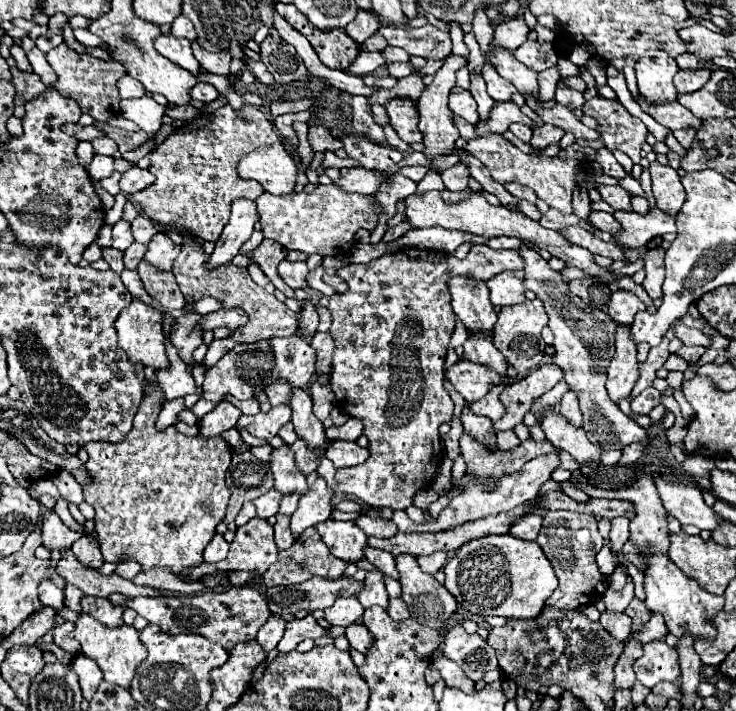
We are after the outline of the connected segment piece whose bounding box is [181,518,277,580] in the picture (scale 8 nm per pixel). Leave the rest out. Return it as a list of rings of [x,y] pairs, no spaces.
[[[251,518],[245,526],[237,528],[237,536],[231,542],[229,554],[223,562],[217,564],[201,564],[191,572],[183,572],[181,576],[187,580],[201,580],[205,574],[213,574],[217,570],[245,570],[257,576],[263,576],[267,568],[277,560],[277,546],[273,538],[273,526],[263,518]]]

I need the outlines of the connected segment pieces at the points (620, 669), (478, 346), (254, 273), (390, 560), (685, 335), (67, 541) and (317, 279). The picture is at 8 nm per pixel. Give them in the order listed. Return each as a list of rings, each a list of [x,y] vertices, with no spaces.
[[[631,640],[615,664],[615,688],[627,688],[627,690],[633,688],[637,680],[633,672],[633,662],[639,656],[641,656],[641,642]]]
[[[473,334],[467,338],[463,348],[465,348],[465,354],[463,354],[465,360],[483,364],[483,366],[495,370],[497,374],[501,374],[503,378],[507,378],[507,360],[503,358],[501,352],[497,352],[497,348],[491,342],[491,336]]]
[[[249,264],[249,274],[261,288],[265,288],[267,292],[275,292],[275,286],[271,284],[271,280],[267,280],[267,276],[263,274],[263,270],[257,264]]]
[[[367,546],[367,548],[365,548],[365,558],[367,558],[375,568],[379,568],[385,576],[391,576],[391,578],[399,580],[399,572],[397,572],[397,568],[395,568],[395,558],[393,558],[389,552],[383,552],[383,550],[377,550],[377,548]]]
[[[677,324],[677,326],[675,326],[675,336],[677,336],[685,346],[703,346],[703,348],[709,348],[709,344],[711,344],[711,338],[709,338],[703,330],[687,328],[685,324]]]
[[[47,512],[43,516],[43,546],[47,550],[63,552],[63,548],[71,548],[75,540],[79,540],[83,534],[67,528],[61,518],[55,512]]]
[[[319,264],[315,270],[309,270],[309,274],[307,274],[307,284],[309,284],[311,288],[323,292],[325,296],[331,296],[331,294],[335,294],[335,290],[323,282],[323,274],[325,274],[323,264]]]

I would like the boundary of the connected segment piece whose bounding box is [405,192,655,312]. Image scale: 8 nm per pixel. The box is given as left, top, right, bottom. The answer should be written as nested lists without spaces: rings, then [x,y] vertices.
[[[425,192],[425,194],[411,194],[407,200],[405,200],[405,210],[407,210],[407,218],[414,229],[429,228],[429,226],[441,226],[441,228],[447,228],[447,230],[465,230],[465,232],[471,232],[471,234],[481,234],[481,236],[517,236],[521,240],[529,240],[533,244],[537,244],[537,248],[543,248],[547,250],[551,256],[557,256],[561,258],[563,262],[569,262],[569,264],[575,264],[577,268],[581,268],[583,272],[587,274],[595,274],[595,276],[601,276],[609,282],[609,288],[615,292],[615,290],[629,290],[633,294],[639,296],[639,300],[647,306],[649,312],[655,312],[655,306],[653,306],[653,300],[649,298],[649,294],[645,292],[645,288],[641,284],[635,284],[631,276],[623,276],[623,278],[615,278],[615,274],[605,268],[605,266],[599,266],[595,262],[595,256],[591,252],[587,252],[585,248],[577,246],[577,244],[571,244],[565,236],[561,236],[559,232],[555,230],[547,230],[543,228],[539,222],[527,218],[523,212],[513,212],[505,206],[491,206],[483,196],[469,196],[457,204],[447,204],[443,202],[441,194],[439,192]]]

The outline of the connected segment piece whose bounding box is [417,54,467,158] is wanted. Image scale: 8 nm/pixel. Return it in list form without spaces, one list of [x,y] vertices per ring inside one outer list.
[[[447,56],[447,60],[443,60],[443,66],[435,72],[433,76],[433,82],[429,86],[425,86],[421,98],[419,98],[419,130],[423,132],[423,144],[425,144],[425,150],[423,154],[425,156],[435,156],[435,154],[451,154],[451,150],[455,148],[455,140],[459,138],[459,130],[455,128],[453,124],[453,112],[447,104],[447,96],[451,92],[451,88],[455,86],[455,72],[467,64],[467,58],[463,56]]]

